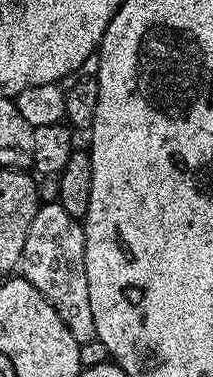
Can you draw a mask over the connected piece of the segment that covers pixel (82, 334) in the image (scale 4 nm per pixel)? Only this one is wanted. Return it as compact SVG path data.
M45 201L41 205L40 211L36 213L30 224L30 232L26 232L26 244L20 257L18 270L27 282L34 284L34 288L42 292L42 296L46 296L46 300L50 300L50 308L54 308L54 312L62 316L62 324L70 328L70 336L74 336L74 340L78 343L89 342L91 338L95 338L96 329L94 315L90 312L90 284L86 280L84 224L81 219L70 216L70 212L66 212L66 208L62 208L59 201L51 201Z

